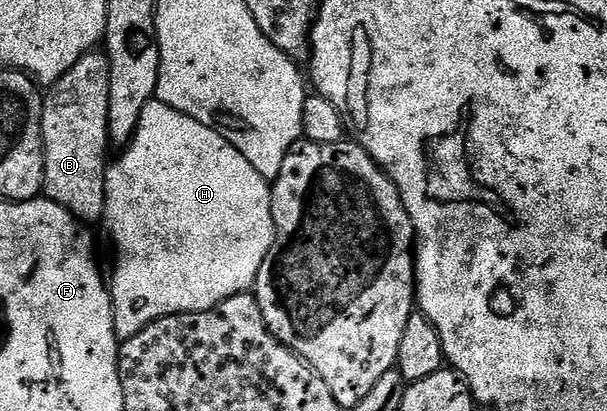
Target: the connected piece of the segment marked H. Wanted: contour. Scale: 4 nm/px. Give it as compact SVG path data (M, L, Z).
M158 99L152 101L146 106L144 118L142 121L142 134L136 135L131 144L119 153L117 160L113 159L109 163L104 173L104 185L106 186L106 206L104 207L103 227L108 227L108 232L112 235L112 244L116 247L116 273L110 276L110 291L112 293L112 308L116 310L116 335L120 338L127 338L138 334L146 326L150 326L150 322L154 322L158 318L166 318L170 314L182 314L183 312L201 312L202 310L210 310L214 306L218 306L226 298L237 296L239 292L251 289L258 278L258 270L262 270L262 262L266 262L266 258L272 249L272 243L276 237L276 227L274 226L274 218L272 217L272 189L269 181L262 178L262 174L258 174L258 170L254 170L254 166L250 166L250 162L246 162L246 158L234 145L226 138L222 138L222 134L218 134L214 128L210 126L202 126L202 122L198 122L194 118L190 118L186 114L182 114L178 110L174 110L170 106L166 106L166 102Z

